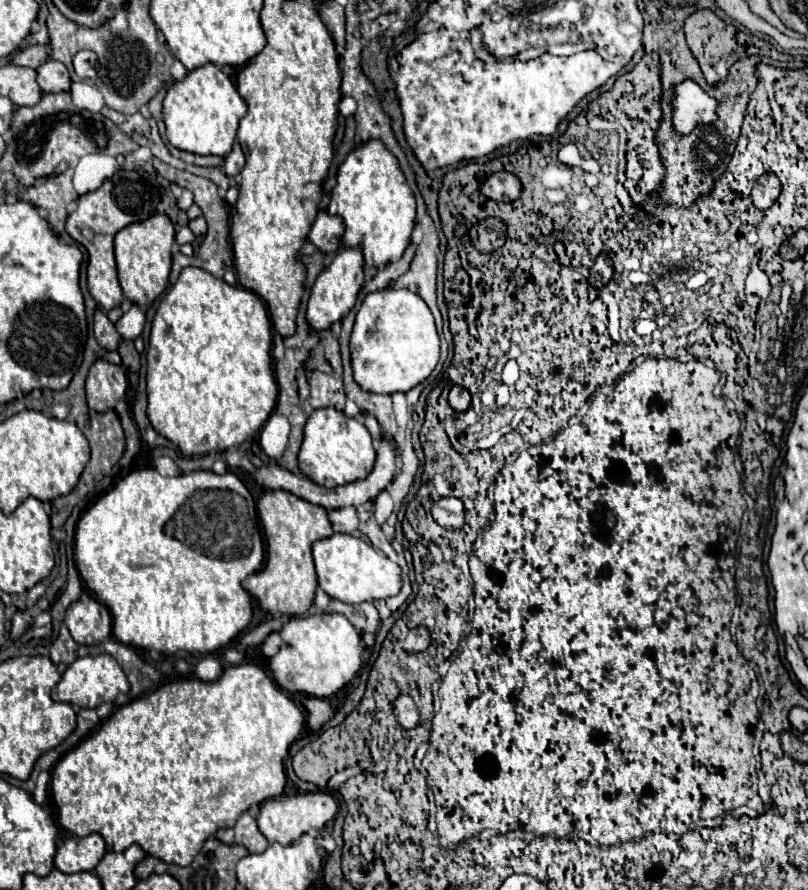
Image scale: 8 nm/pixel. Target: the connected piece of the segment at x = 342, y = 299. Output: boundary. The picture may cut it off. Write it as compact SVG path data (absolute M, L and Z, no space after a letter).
M355 248L341 250L337 254L337 258L317 276L317 280L311 288L311 296L307 302L307 314L305 314L309 328L313 328L313 332L323 332L331 324L339 322L345 314L349 314L349 310L355 306L361 284L363 284L363 256L361 256L361 252Z

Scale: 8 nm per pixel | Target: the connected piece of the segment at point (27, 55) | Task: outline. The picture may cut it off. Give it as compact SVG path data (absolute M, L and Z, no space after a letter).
M27 46L17 56L13 56L11 64L15 64L15 66L27 66L27 68L37 68L47 58L49 58L47 46Z

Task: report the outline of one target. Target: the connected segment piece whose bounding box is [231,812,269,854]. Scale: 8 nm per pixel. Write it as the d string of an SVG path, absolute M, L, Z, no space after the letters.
M243 812L237 820L237 824L231 828L233 830L233 842L245 846L249 852L253 854L261 854L267 850L269 842L267 838L259 832L257 822L253 816L249 816L247 812Z

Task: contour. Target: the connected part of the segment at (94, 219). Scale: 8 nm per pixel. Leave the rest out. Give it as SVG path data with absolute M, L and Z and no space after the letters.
M119 170L109 180L105 180L101 188L79 196L75 212L69 214L67 218L65 224L67 234L79 244L83 244L89 252L89 266L87 266L89 292L105 312L113 310L123 302L123 290L117 280L117 268L113 256L113 238L127 224L149 218L157 210L157 204L159 204L159 192L155 186L149 184L147 178L143 178L135 170L127 172Z

